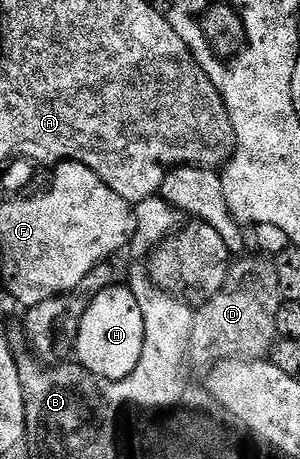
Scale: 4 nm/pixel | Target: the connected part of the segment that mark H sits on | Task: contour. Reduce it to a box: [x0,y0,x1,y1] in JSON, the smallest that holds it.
[74,286,142,380]

